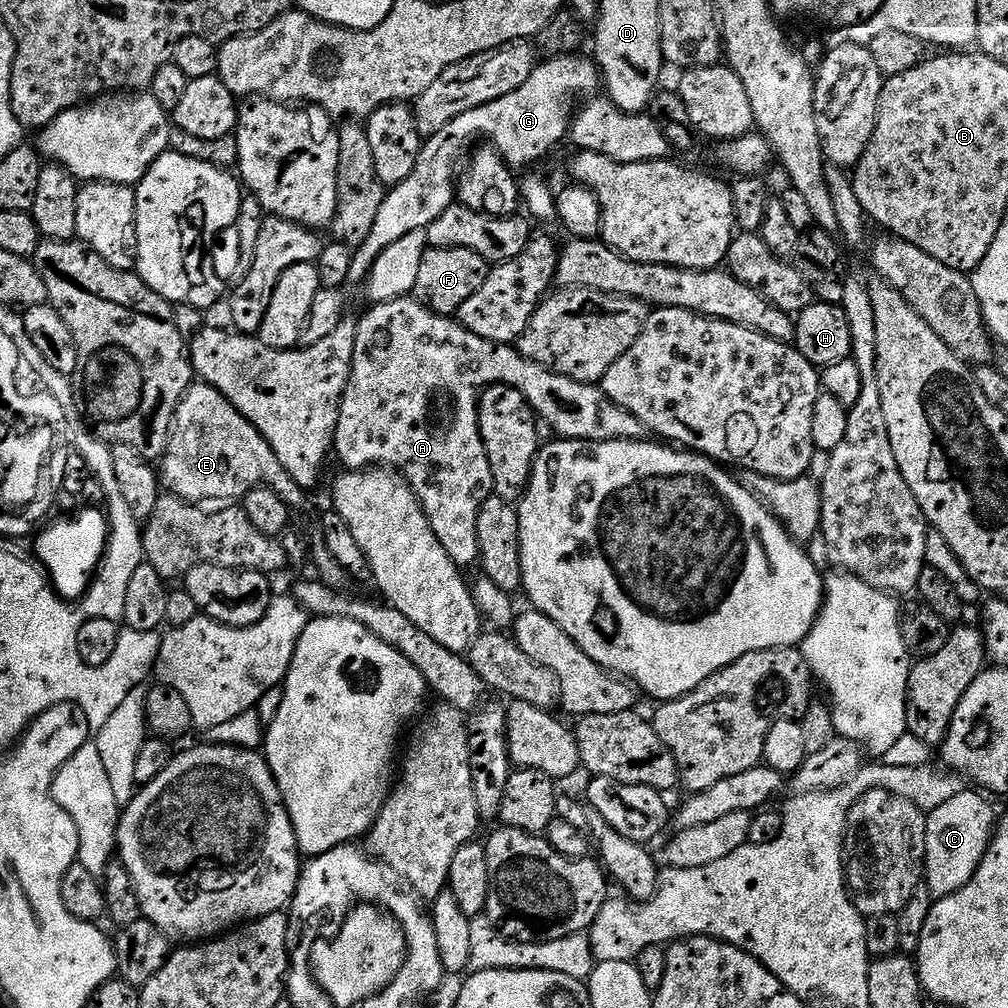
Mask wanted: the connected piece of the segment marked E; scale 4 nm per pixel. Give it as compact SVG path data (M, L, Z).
M194 382L185 390L184 395L180 398L180 404L176 408L172 431L168 437L168 451L164 453L158 464L158 479L165 489L173 496L181 496L182 499L189 502L204 502L200 500L224 500L220 502L240 502L243 501L244 495L252 488L272 488L288 503L289 509L296 510L304 504L305 489L298 486L298 482L294 482L294 478L290 478L290 474L282 466L282 462L278 462L278 454L274 454L274 450L270 446L270 442L266 442L266 438L262 438L262 434L253 426L251 422L242 415L225 396L220 393L214 386L203 382Z

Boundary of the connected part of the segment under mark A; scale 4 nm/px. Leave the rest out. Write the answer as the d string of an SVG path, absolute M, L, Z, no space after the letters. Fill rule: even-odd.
M401 298L398 300L387 300L385 304L372 304L369 312L365 314L356 324L356 341L354 342L354 358L352 359L352 373L348 379L348 385L344 391L344 396L340 400L340 417L336 423L336 435L334 437L335 455L340 455L340 460L348 470L368 470L373 466L383 466L388 470L395 470L399 475L407 480L416 497L420 499L420 504L424 507L426 518L446 554L455 564L467 566L475 565L480 558L480 547L478 546L478 514L482 498L487 497L493 491L492 471L485 459L484 446L480 442L480 413L478 411L478 390L493 384L505 384L511 388L516 388L524 395L526 402L534 410L540 408L556 408L556 432L557 437L570 440L639 440L645 435L644 423L638 418L634 418L625 410L619 408L613 400L609 400L597 385L574 382L574 378L566 378L557 372L551 372L549 368L543 368L538 362L527 360L521 356L515 346L510 344L495 344L486 338L478 338L470 330L466 330L459 319L450 316L439 316L437 312L431 312L426 306L422 306L414 298Z

